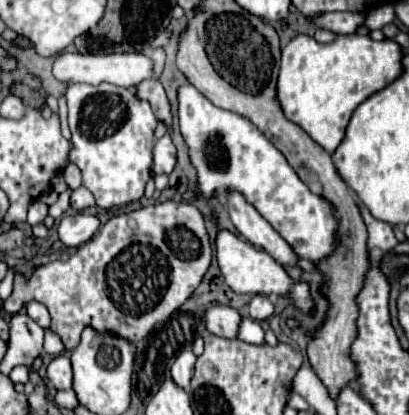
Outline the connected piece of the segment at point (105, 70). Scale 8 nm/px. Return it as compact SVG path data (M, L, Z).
M63 51L55 57L53 75L63 83L91 83L97 85L101 81L119 85L119 87L133 87L139 85L139 77L153 75L153 61L137 51L121 53L121 55L81 55L75 51Z

